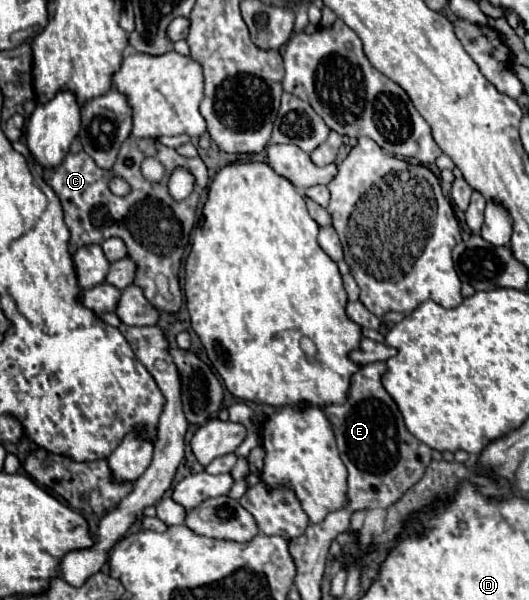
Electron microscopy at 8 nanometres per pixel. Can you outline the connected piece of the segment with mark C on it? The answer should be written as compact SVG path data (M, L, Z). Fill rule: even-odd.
M127 137L127 141L123 143L117 163L113 165L113 169L107 173L105 169L99 169L95 165L95 161L91 157L87 157L87 153L69 153L61 165L51 167L51 169L43 169L43 179L51 185L51 189L57 193L63 211L65 211L65 223L69 227L71 239L69 239L69 251L75 253L81 245L85 245L85 241L81 239L83 233L91 233L97 231L101 233L105 239L109 237L119 237L123 239L131 261L135 261L137 271L135 271L135 285L139 285L139 289L143 289L143 295L147 297L147 301L159 309L159 313L179 313L181 309L181 289L179 289L179 267L181 267L181 257L189 239L189 233L193 229L195 223L195 211L197 211L197 203L199 203L199 193L207 187L209 177L207 177L207 167L203 163L201 157L183 157L179 155L175 149L163 147L157 139L135 139L135 137ZM131 157L135 161L133 167L125 167L123 161ZM147 157L155 157L159 163L163 163L165 167L165 179L159 183L151 183L141 175L139 165L143 163L143 159ZM177 165L185 165L191 169L191 173L195 175L195 191L193 195L189 195L183 203L175 203L171 201L169 193L167 193L167 179L171 175L171 171ZM107 175L109 177L123 177L129 185L131 185L131 193L127 197L115 197L111 195L111 191L107 189ZM157 273L163 273L169 279L169 289L173 293L173 303L165 301L161 297L161 293L157 291L155 285L155 277Z

